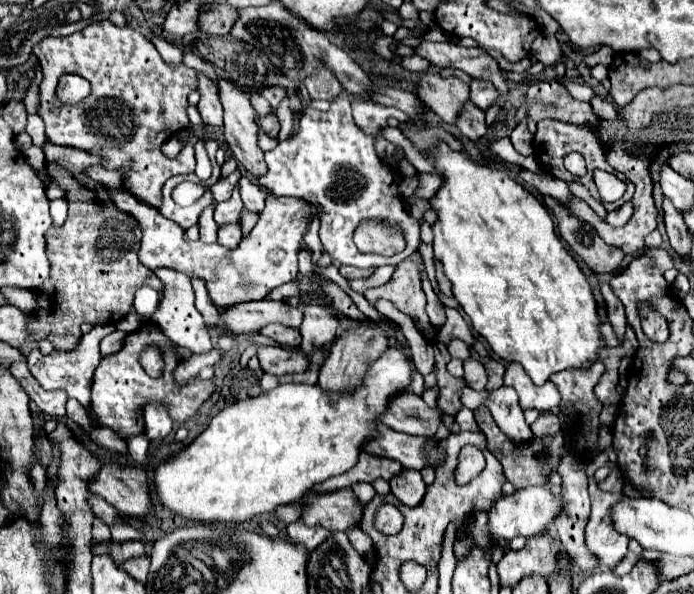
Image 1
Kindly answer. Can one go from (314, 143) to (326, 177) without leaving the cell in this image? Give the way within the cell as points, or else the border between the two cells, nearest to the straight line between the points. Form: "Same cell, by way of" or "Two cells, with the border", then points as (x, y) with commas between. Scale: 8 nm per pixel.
Same cell, by way of (315, 160)

